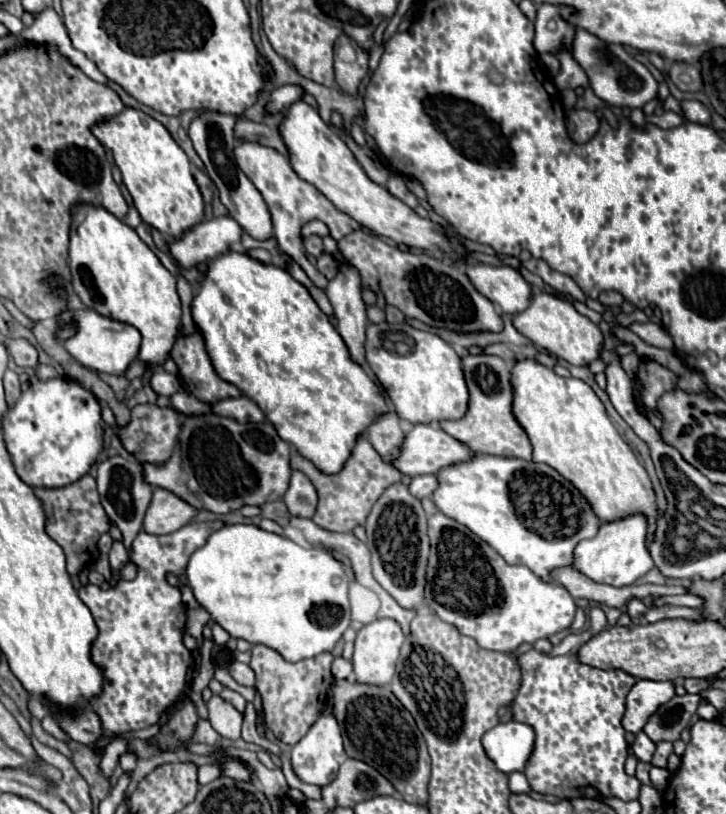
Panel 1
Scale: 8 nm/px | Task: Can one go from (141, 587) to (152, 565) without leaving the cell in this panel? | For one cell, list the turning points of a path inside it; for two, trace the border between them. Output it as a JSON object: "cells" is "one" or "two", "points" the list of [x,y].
{"cells":"one","points":[[147,577]]}

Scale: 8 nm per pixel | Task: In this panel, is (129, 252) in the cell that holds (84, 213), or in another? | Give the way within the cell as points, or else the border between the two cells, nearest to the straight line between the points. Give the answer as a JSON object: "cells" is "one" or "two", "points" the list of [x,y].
{"cells":"one","points":[[91,213],[103,242],[121,246]]}

